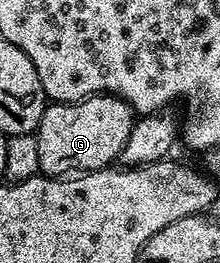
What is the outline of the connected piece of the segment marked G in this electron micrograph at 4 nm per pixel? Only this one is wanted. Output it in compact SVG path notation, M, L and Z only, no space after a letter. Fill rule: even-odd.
M90 95L75 103L47 102L36 132L36 145L40 148L39 172L51 177L70 177L75 173L100 171L103 167L111 166L121 156L124 141L128 141L128 133L135 118L135 112L131 111L130 104L125 103L123 99L117 99L114 95Z

